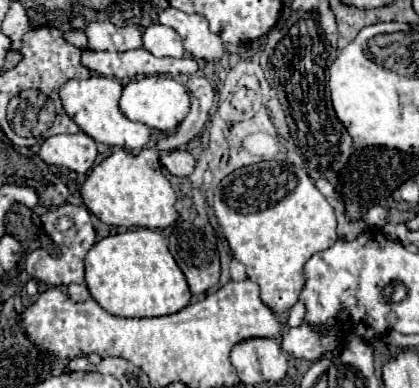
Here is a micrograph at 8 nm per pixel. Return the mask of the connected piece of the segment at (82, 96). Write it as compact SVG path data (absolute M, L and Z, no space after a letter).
M92 74L86 80L68 80L60 88L60 100L62 100L64 112L78 124L78 128L84 134L108 146L126 146L130 150L140 150L150 140L150 128L146 124L128 120L120 112L118 108L120 94L122 94L122 84L116 78L106 78L98 74Z

